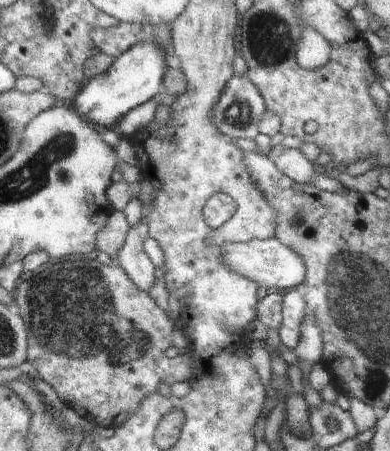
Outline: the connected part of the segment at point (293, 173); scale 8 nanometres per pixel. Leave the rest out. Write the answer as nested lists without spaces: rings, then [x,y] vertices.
[[[278,145],[267,156],[276,167],[292,181],[299,184],[312,184],[316,175],[312,162],[298,149]]]

